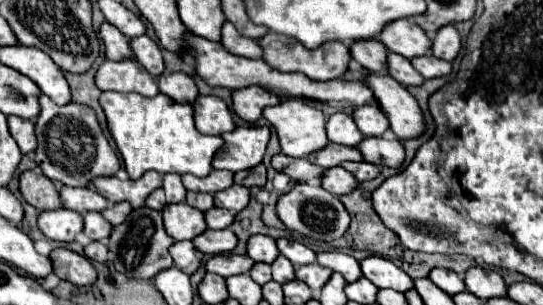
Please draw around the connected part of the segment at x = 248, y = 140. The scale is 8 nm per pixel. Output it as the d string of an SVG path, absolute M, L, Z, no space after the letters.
M251 125L251 127L237 127L235 131L223 133L223 147L217 151L213 159L213 169L227 169L227 171L243 171L251 169L261 163L267 141L269 141L269 127Z

